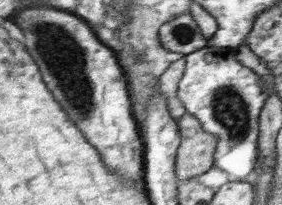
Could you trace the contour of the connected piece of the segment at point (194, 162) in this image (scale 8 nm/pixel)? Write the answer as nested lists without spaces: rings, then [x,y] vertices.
[[[184,113],[177,119],[181,144],[176,151],[174,170],[180,182],[204,174],[216,164],[218,138],[205,131],[197,117]]]

